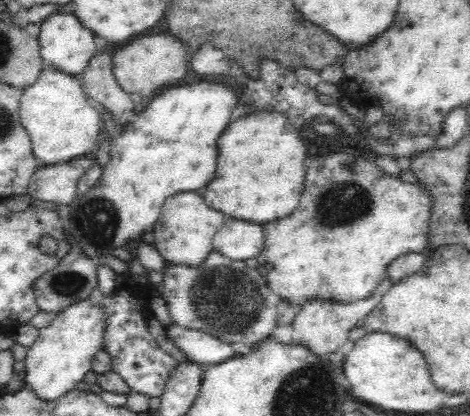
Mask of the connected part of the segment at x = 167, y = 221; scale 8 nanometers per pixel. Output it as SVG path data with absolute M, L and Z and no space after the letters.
M198 192L178 193L169 197L162 206L158 221L152 228L153 245L165 265L200 267L215 249L213 239L226 221L221 213L208 207Z

